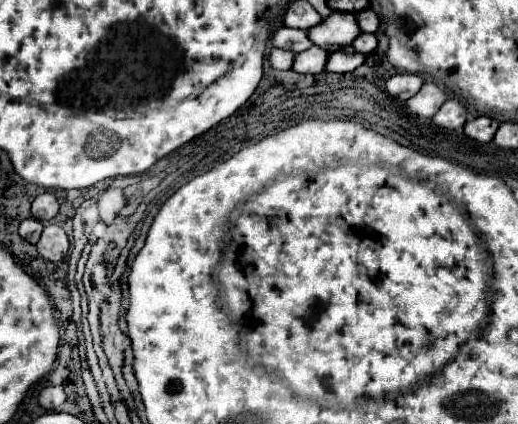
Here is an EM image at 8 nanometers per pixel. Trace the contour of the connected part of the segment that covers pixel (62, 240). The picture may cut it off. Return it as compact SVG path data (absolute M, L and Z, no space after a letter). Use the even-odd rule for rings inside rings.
M56 224L46 226L40 240L38 240L38 244L36 244L38 252L50 262L60 262L66 256L68 246L70 246L70 242L68 242L66 232Z

